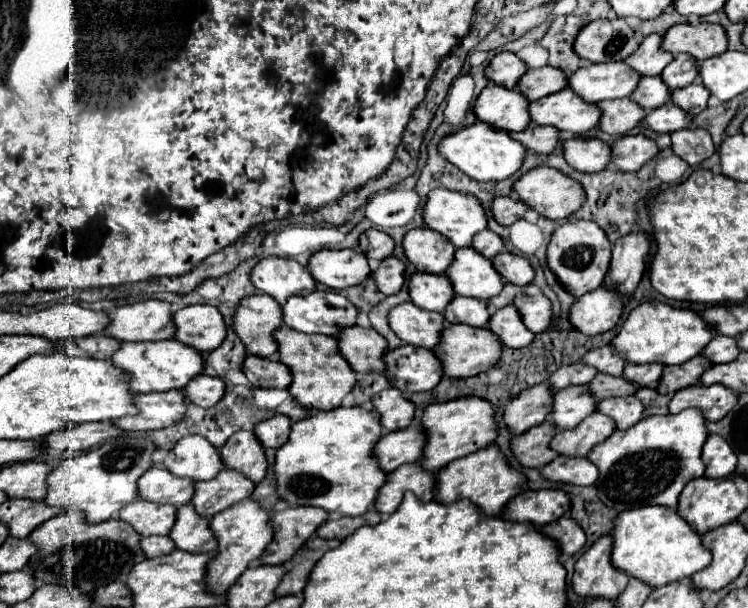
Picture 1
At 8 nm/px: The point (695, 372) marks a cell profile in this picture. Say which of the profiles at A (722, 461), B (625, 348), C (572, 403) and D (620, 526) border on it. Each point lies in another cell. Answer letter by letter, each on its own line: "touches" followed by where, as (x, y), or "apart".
A: apart
B: touches (682, 362)
C: apart
D: apart

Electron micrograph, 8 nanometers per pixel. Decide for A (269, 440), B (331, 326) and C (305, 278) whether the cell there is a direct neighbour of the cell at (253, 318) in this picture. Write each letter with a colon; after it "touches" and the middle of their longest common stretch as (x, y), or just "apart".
A: apart
B: touches (282, 314)
C: touches (270, 296)

